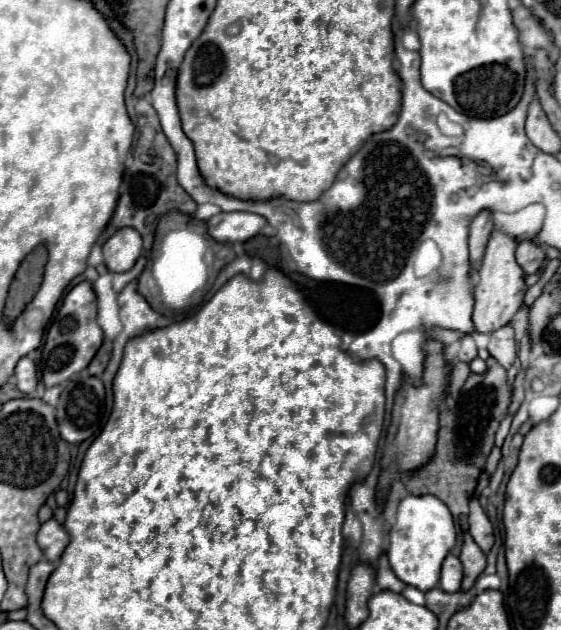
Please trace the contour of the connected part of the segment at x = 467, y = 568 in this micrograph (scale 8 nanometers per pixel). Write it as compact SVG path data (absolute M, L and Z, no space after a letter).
M461 517L461 527L465 531L465 543L463 543L463 549L461 549L461 563L463 563L463 571L465 571L465 577L463 577L463 585L461 585L461 591L469 591L475 583L475 579L483 573L487 561L485 561L485 553L477 547L477 543L473 543L469 531L467 531L467 517Z

